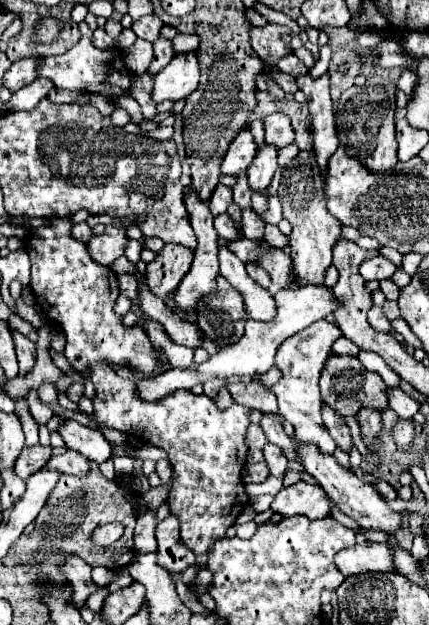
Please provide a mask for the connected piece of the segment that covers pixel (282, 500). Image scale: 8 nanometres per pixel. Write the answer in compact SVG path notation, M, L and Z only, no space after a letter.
M296 482L290 488L282 488L270 510L288 518L288 516L308 516L312 520L326 518L330 514L330 500L320 486L312 486L308 482Z

